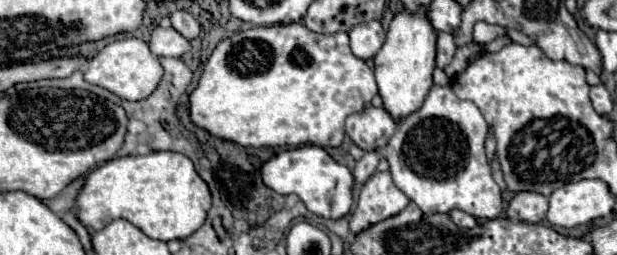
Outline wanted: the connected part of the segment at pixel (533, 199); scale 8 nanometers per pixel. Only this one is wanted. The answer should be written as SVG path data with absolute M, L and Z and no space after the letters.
M523 191L511 199L507 207L507 217L511 221L521 221L521 223L539 223L545 217L547 207L549 207L547 197L539 193Z

